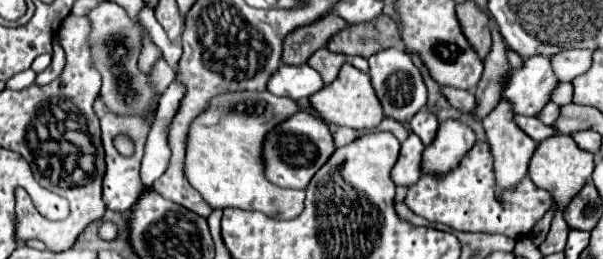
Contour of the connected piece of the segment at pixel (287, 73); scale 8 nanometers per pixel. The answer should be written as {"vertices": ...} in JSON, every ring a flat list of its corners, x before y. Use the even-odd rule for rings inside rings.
{"vertices":[[281,65,277,69,277,73,269,79,269,93,279,95,279,97,291,97,295,101,299,99,307,99,313,93,317,93,319,89,323,89,323,79,321,75,309,67,309,65,299,65,299,67,291,67,291,65]]}

